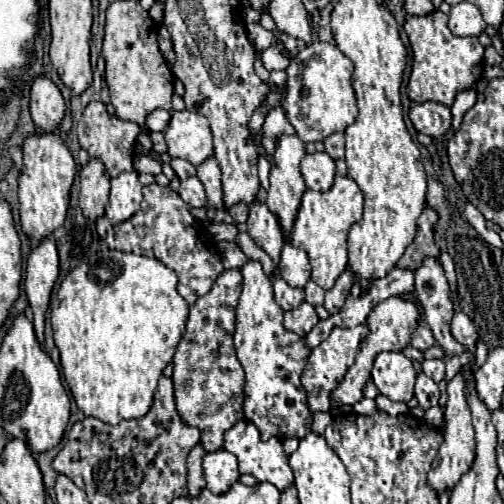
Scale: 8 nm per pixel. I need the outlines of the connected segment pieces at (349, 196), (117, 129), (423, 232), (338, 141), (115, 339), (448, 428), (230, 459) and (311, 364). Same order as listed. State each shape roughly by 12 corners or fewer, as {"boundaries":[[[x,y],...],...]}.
{"boundaries":[[[355,180],[307,190],[291,244],[311,280],[333,288],[347,266],[347,232],[361,220]],[[89,102],[77,126],[81,148],[111,178],[133,170],[141,128]],[[425,208],[417,234],[397,266],[417,270],[425,258],[439,258],[433,240],[435,212]],[[335,132],[325,138],[325,152],[339,160],[345,156],[345,136]],[[103,250],[51,306],[85,416],[149,412],[189,316],[161,260]],[[465,374],[447,382],[445,440],[429,484],[453,488],[475,460]],[[205,454],[207,490],[225,494],[239,480],[235,456]],[[365,324],[335,328],[311,350],[301,382],[311,412],[327,412],[353,366]]]}

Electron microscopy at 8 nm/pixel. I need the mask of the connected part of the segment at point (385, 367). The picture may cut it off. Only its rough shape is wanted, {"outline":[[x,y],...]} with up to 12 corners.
{"outline":[[381,352],[371,374],[383,396],[413,398],[417,372],[403,352]]}

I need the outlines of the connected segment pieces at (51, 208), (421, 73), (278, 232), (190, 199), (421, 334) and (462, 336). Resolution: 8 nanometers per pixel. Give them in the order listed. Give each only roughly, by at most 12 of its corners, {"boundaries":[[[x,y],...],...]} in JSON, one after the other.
{"boundaries":[[[59,134],[23,144],[21,228],[41,242],[65,222],[75,160]],[[447,14],[409,16],[407,94],[451,106],[483,76],[479,40]],[[253,202],[247,232],[271,256],[277,274],[285,244],[277,216]],[[199,178],[181,182],[179,196],[193,208],[207,206]],[[419,322],[411,346],[423,352],[435,344],[429,326]],[[457,312],[451,334],[461,344],[473,348],[479,330],[471,318]]]}

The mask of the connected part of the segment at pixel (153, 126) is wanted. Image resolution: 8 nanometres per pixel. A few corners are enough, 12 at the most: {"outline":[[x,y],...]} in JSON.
{"outline":[[155,110],[147,116],[151,132],[163,132],[171,120],[171,112]]}

